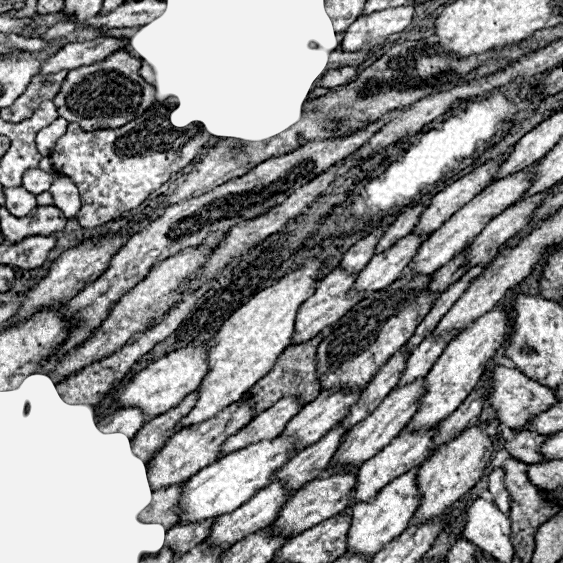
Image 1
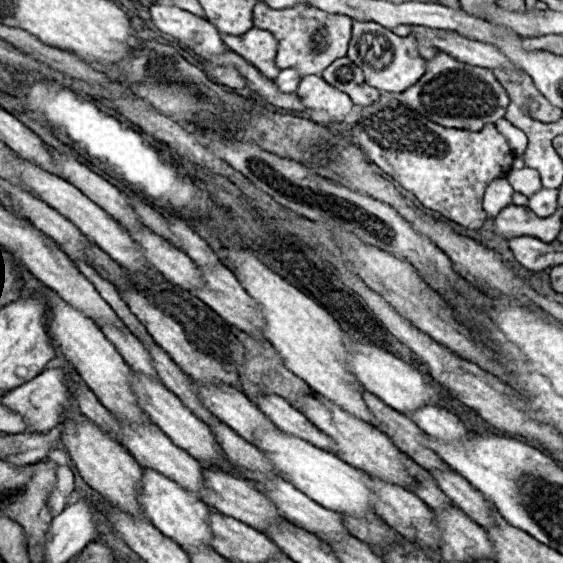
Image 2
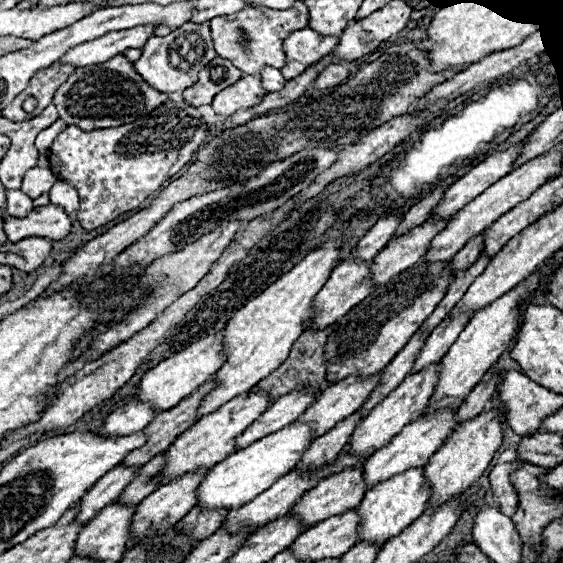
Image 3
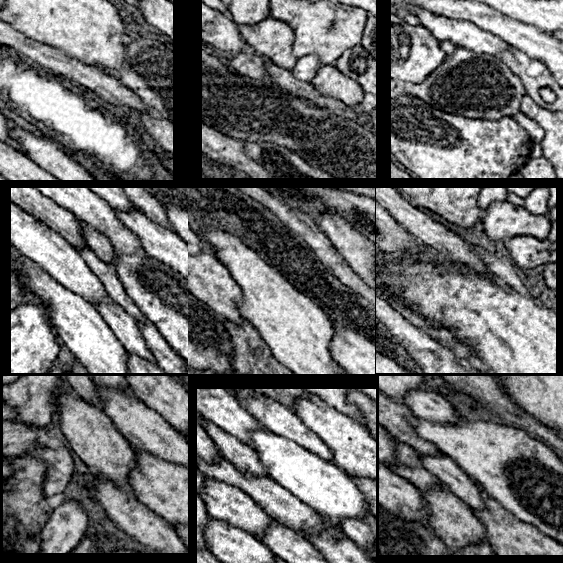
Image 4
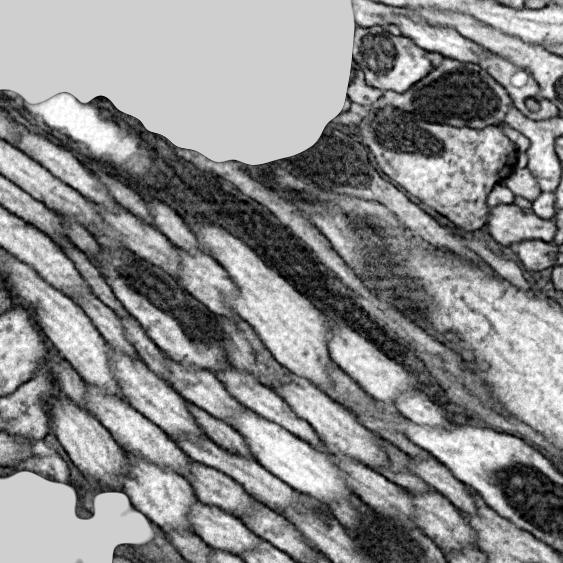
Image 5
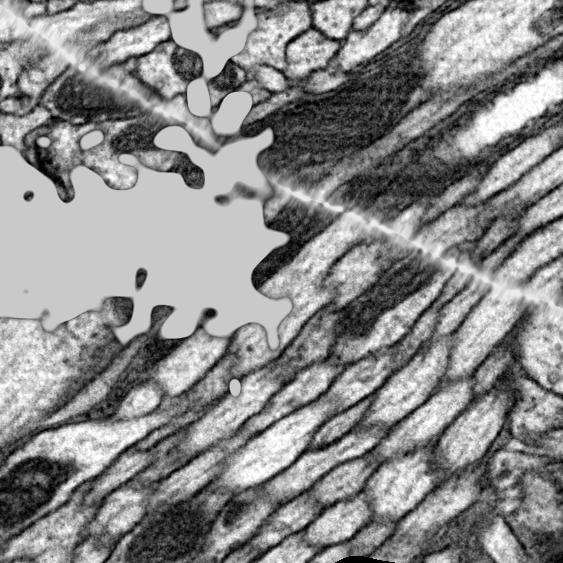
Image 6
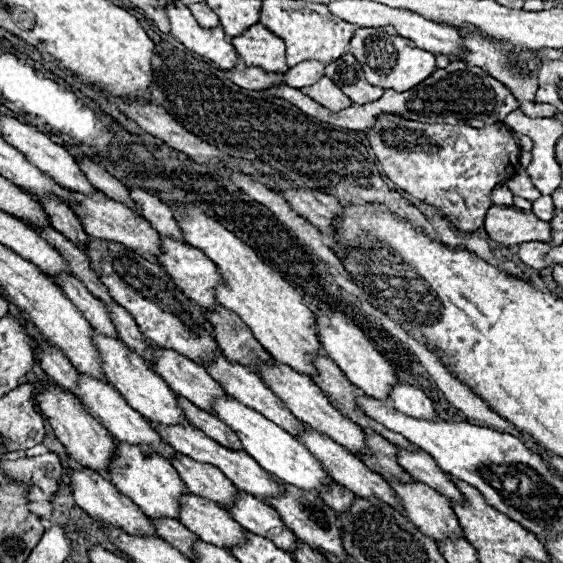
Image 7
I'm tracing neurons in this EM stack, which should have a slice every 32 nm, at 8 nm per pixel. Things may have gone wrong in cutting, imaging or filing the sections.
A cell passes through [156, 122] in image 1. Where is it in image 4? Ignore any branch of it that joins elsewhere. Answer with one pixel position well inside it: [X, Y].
[463, 159]

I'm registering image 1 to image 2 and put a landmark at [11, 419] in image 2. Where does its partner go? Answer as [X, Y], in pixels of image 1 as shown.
[551, 419]

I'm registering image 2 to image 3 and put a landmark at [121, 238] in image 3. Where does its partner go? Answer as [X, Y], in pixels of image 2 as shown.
[441, 238]

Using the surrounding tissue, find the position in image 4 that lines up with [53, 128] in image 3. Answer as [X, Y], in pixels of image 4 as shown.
[524, 118]

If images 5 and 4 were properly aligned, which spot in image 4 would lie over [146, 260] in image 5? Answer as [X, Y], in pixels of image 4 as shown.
[157, 257]

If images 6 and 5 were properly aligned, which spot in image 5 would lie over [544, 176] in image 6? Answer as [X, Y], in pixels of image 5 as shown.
[25, 172]

